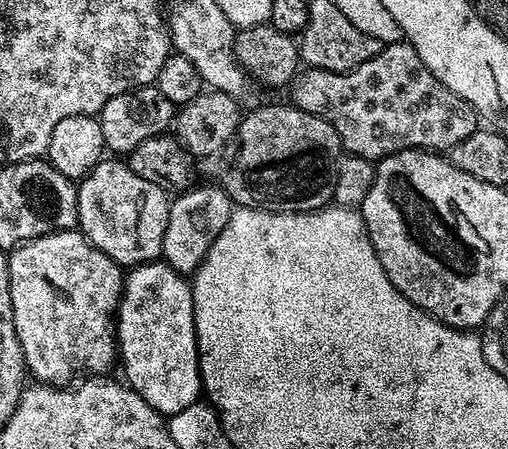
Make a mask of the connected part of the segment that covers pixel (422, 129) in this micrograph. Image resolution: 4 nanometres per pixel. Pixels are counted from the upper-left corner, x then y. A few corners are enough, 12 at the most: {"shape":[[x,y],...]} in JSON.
{"shape":[[407,42],[291,99],[345,153],[447,153],[478,114]]}

